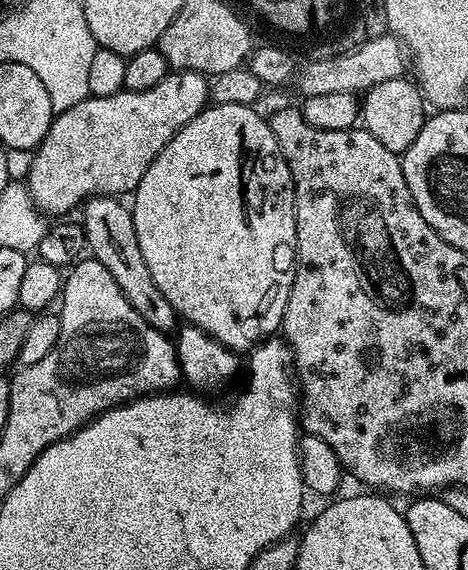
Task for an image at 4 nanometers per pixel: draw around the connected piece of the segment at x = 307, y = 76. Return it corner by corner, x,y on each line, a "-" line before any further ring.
387,33
384,36
368,38
364,44
358,44
351,50
341,50
336,55
328,55
325,59
316,59
299,68
298,83
300,79
301,96
307,97
318,93
350,93
356,95
369,91
374,85
382,85
382,81
399,79
405,74
404,66
407,68
410,63
406,48
395,35

